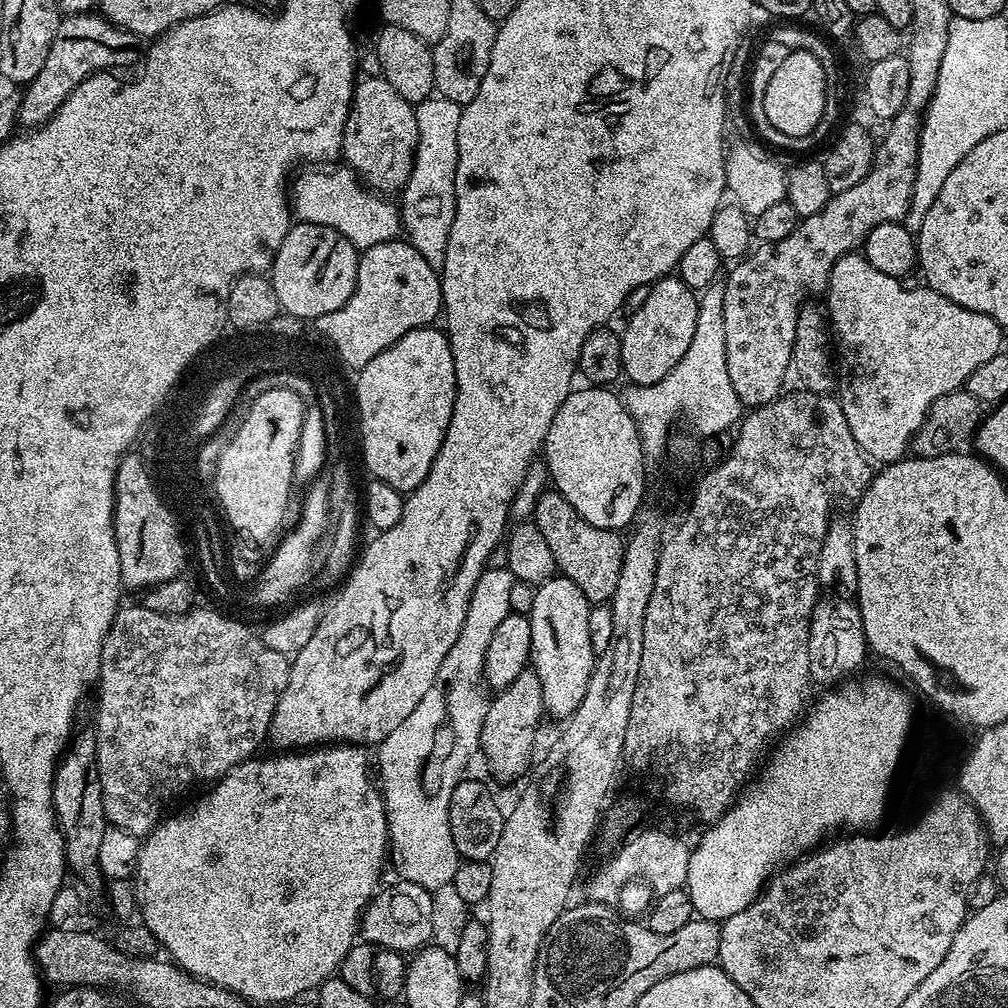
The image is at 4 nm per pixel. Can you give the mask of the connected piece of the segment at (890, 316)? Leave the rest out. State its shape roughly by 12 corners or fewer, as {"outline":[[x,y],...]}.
{"outline":[[853,251],[826,316],[860,451],[905,459],[1002,325]]}

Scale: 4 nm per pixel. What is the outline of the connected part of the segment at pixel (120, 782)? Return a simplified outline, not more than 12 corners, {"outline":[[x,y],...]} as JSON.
{"outline":[[193,606],[100,651],[109,825],[143,838],[268,740],[287,655]]}

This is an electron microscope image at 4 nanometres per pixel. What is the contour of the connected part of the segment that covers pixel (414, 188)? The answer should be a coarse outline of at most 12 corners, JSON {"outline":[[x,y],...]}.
{"outline":[[415,105],[403,235],[437,270],[454,222],[461,105]]}

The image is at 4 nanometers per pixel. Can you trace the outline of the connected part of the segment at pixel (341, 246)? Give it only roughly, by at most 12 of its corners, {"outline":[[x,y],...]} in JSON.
{"outline":[[293,223],[270,279],[289,317],[350,298],[360,252],[338,230]]}

